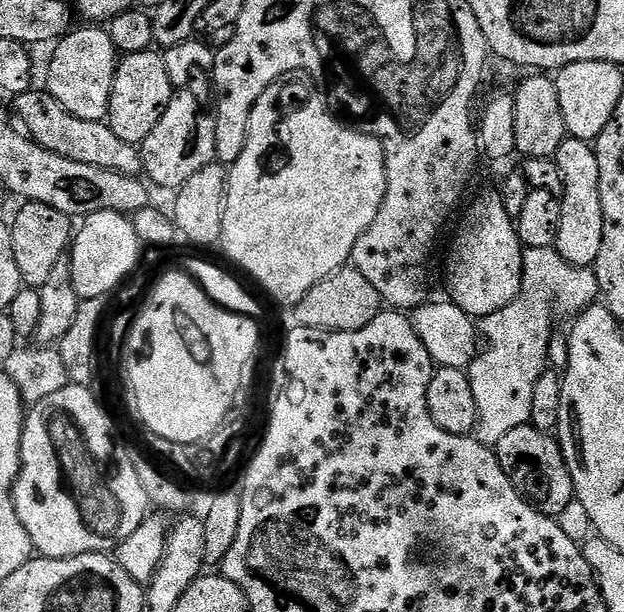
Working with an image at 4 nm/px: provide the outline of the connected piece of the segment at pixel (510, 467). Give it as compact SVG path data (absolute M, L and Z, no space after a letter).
M535 424L513 428L513 432L508 432L499 441L499 445L494 447L494 452L499 457L505 476L509 476L520 496L536 510L558 516L565 512L565 508L569 508L571 502L576 501L573 480L569 476L563 450L554 433L546 434L545 431L538 430Z

